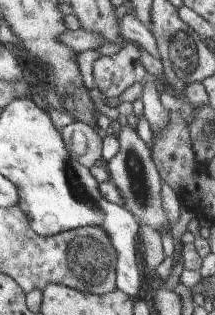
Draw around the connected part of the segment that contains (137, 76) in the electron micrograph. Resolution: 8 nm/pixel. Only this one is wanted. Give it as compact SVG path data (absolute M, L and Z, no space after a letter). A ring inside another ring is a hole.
M132 42L125 43L117 54L102 55L92 62L93 80L107 97L118 97L127 86L142 83L146 75L140 50Z

